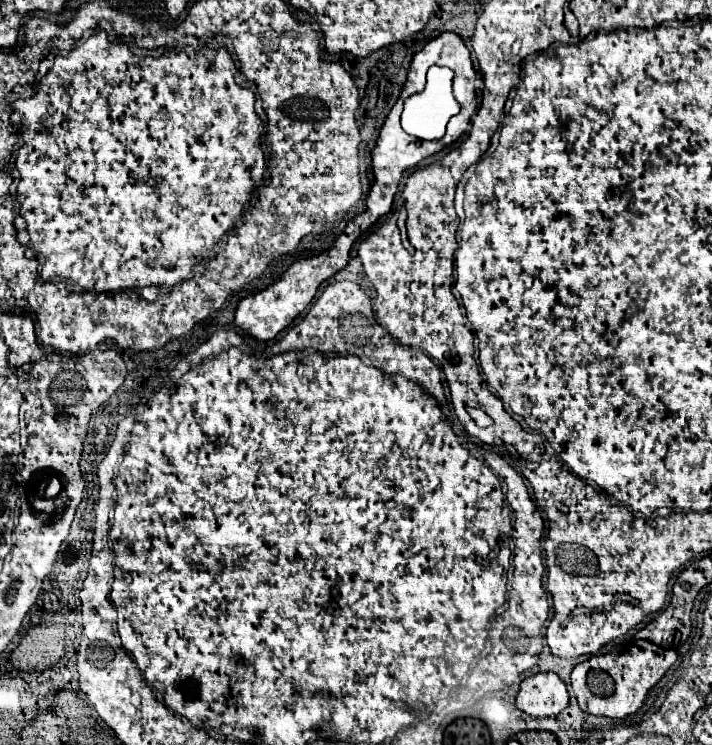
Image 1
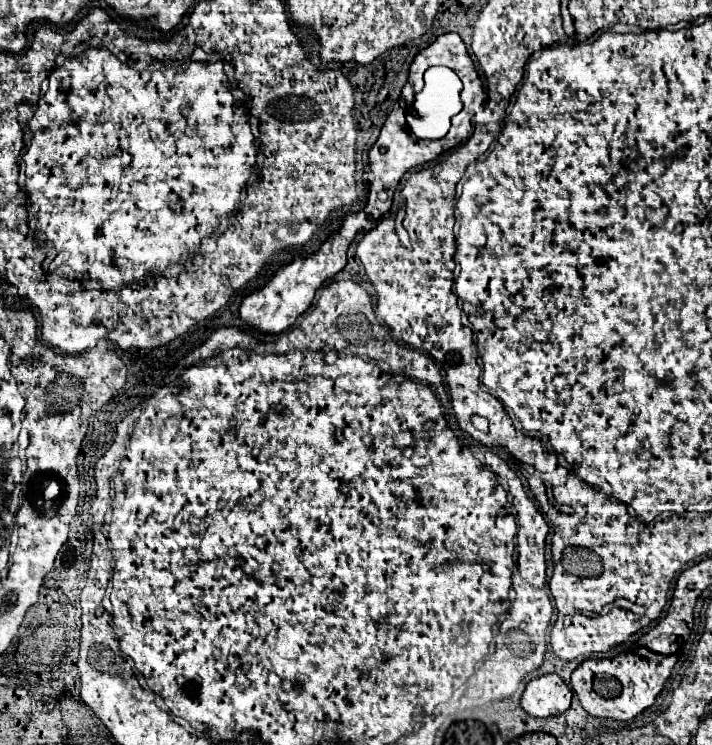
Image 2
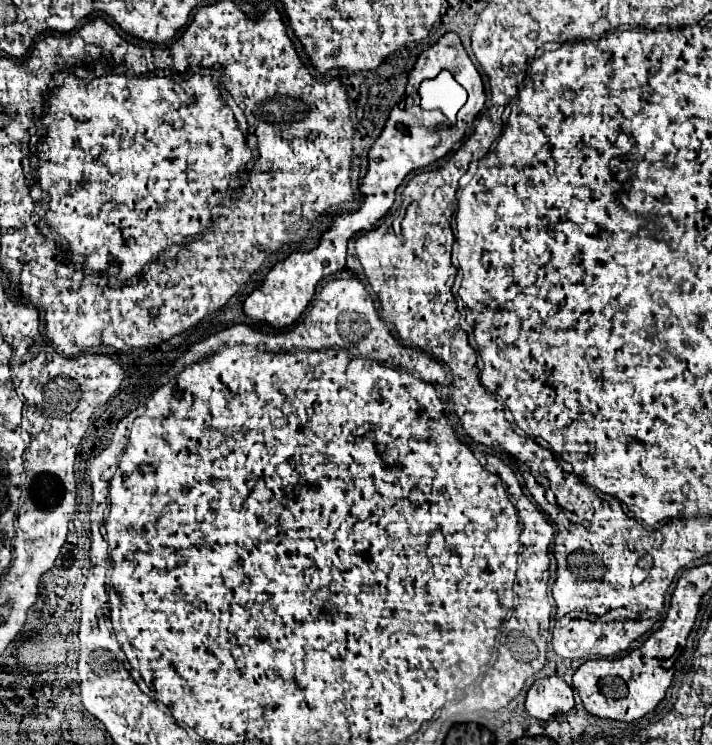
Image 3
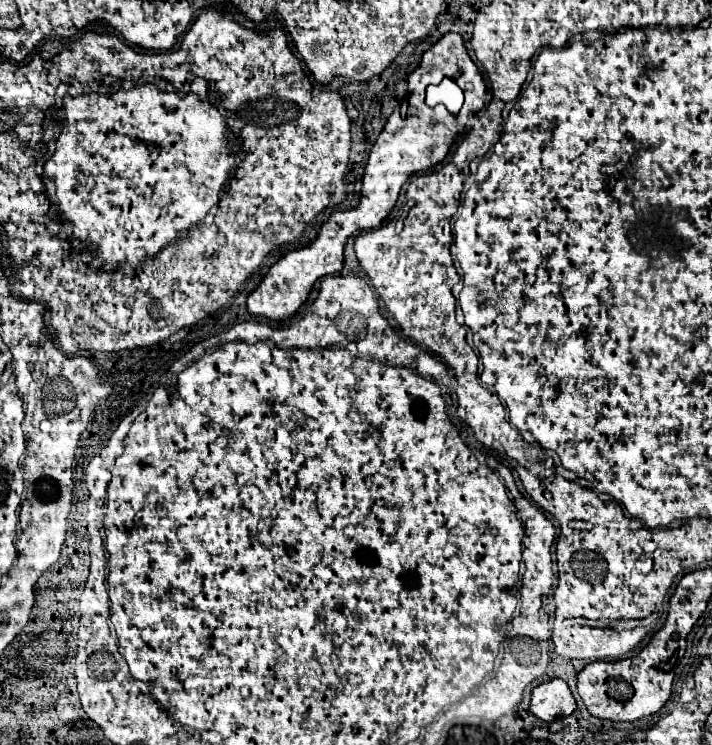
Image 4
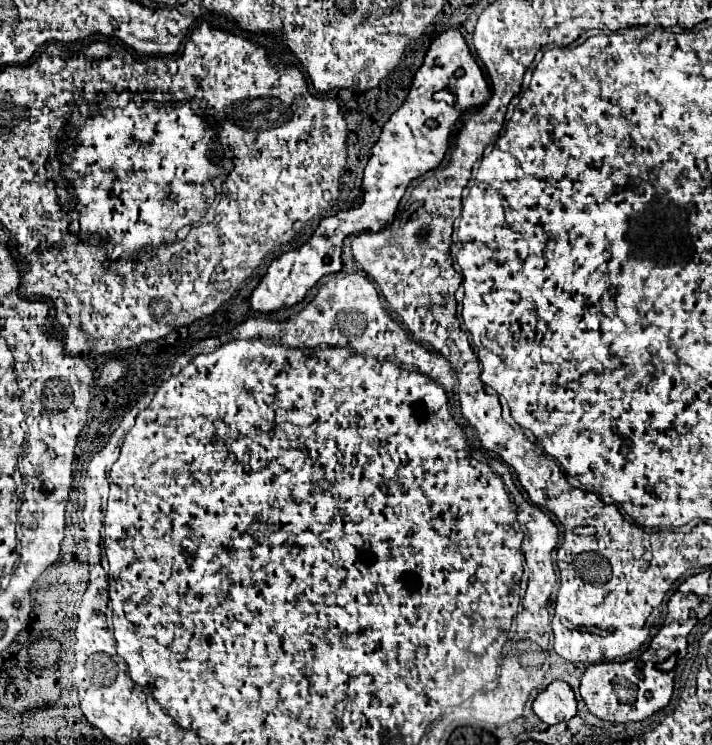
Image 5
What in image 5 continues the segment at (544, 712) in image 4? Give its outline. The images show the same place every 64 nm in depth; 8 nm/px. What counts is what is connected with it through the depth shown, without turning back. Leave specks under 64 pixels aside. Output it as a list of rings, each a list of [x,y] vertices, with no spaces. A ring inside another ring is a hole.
[[[552,682],[542,692],[538,692],[534,704],[534,714],[546,724],[558,724],[570,720],[576,714],[576,698],[566,682]]]

